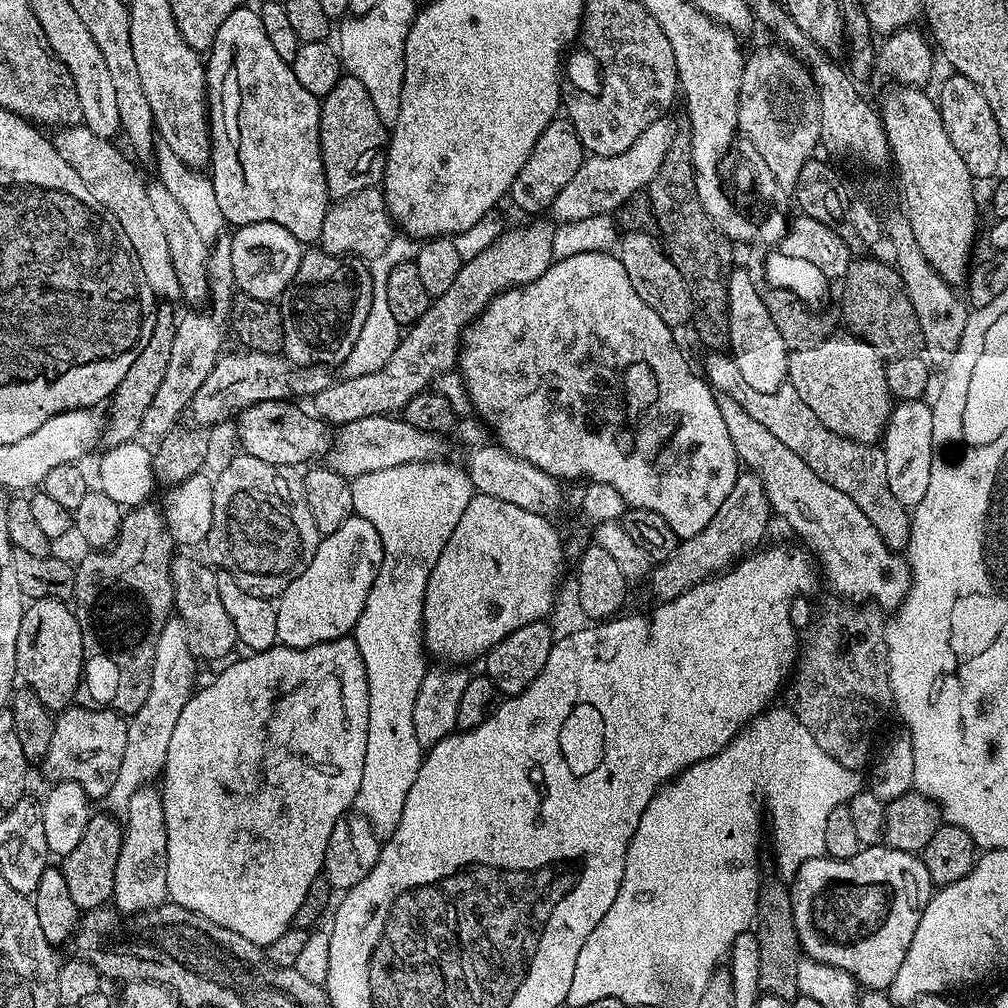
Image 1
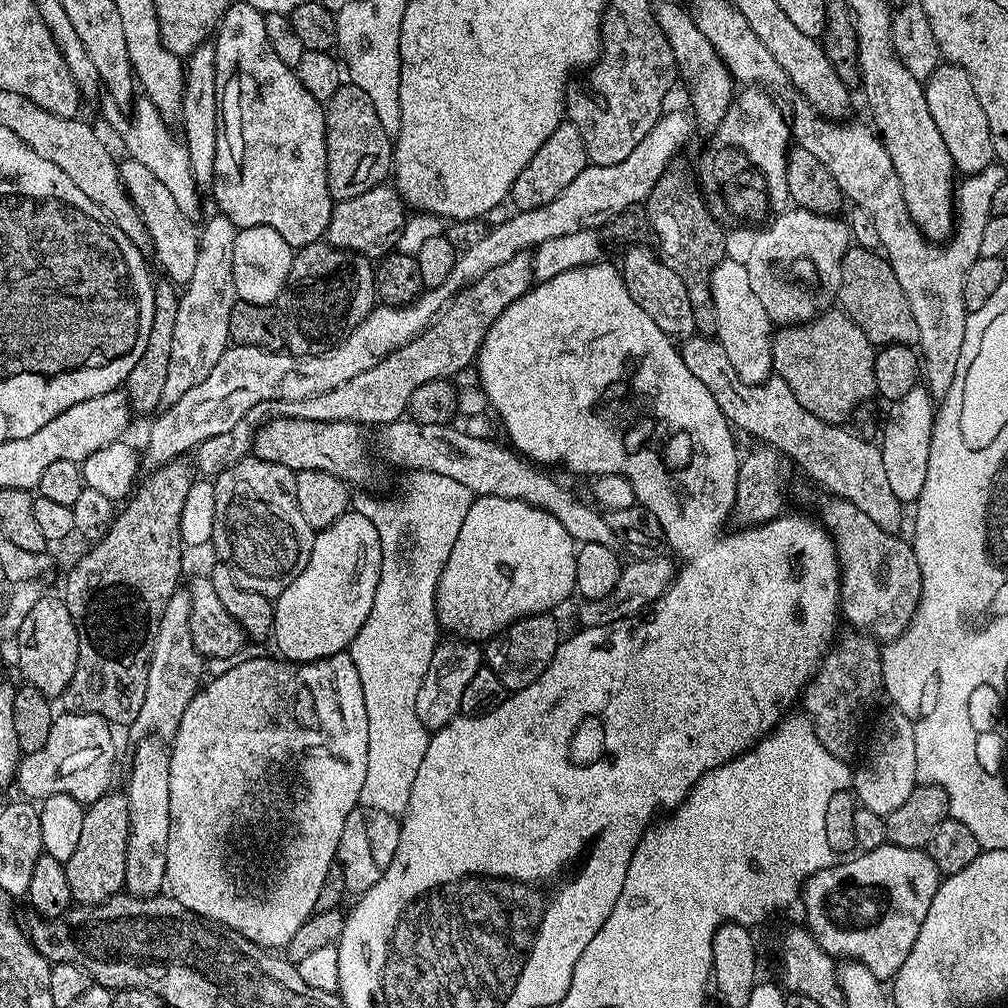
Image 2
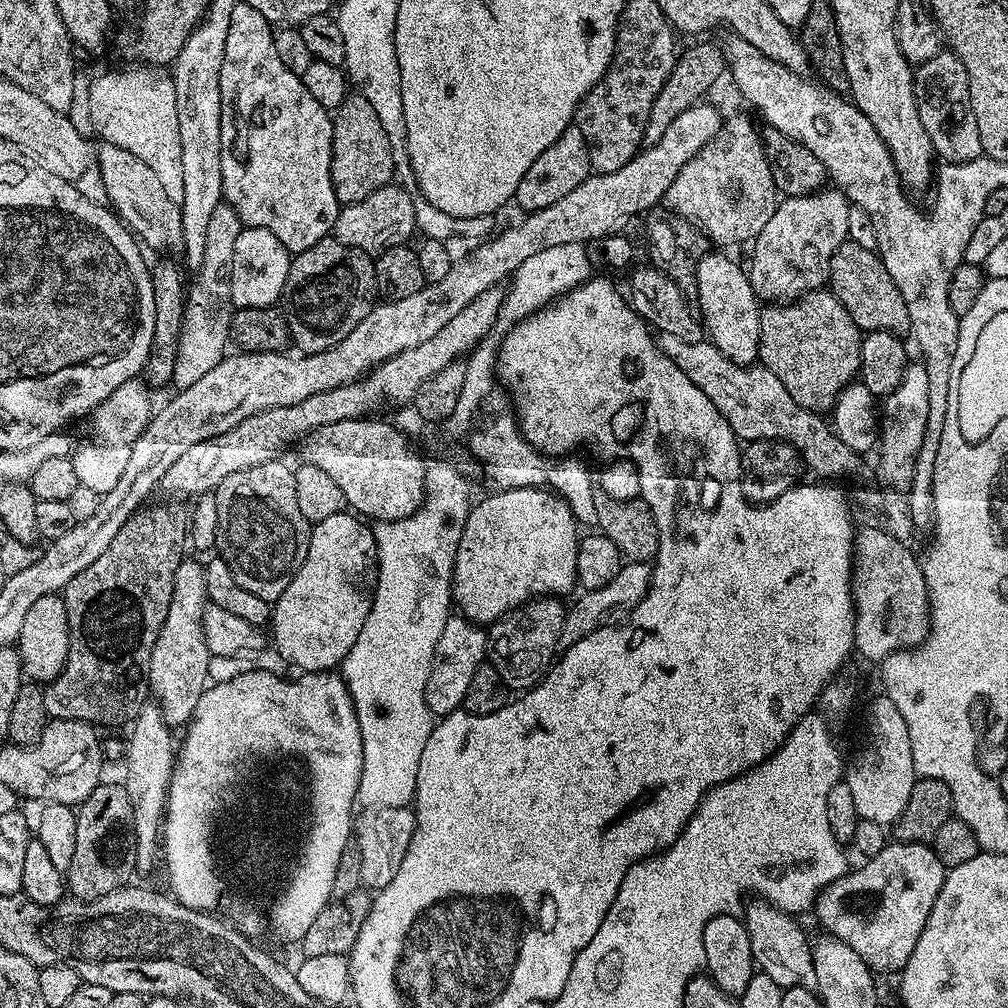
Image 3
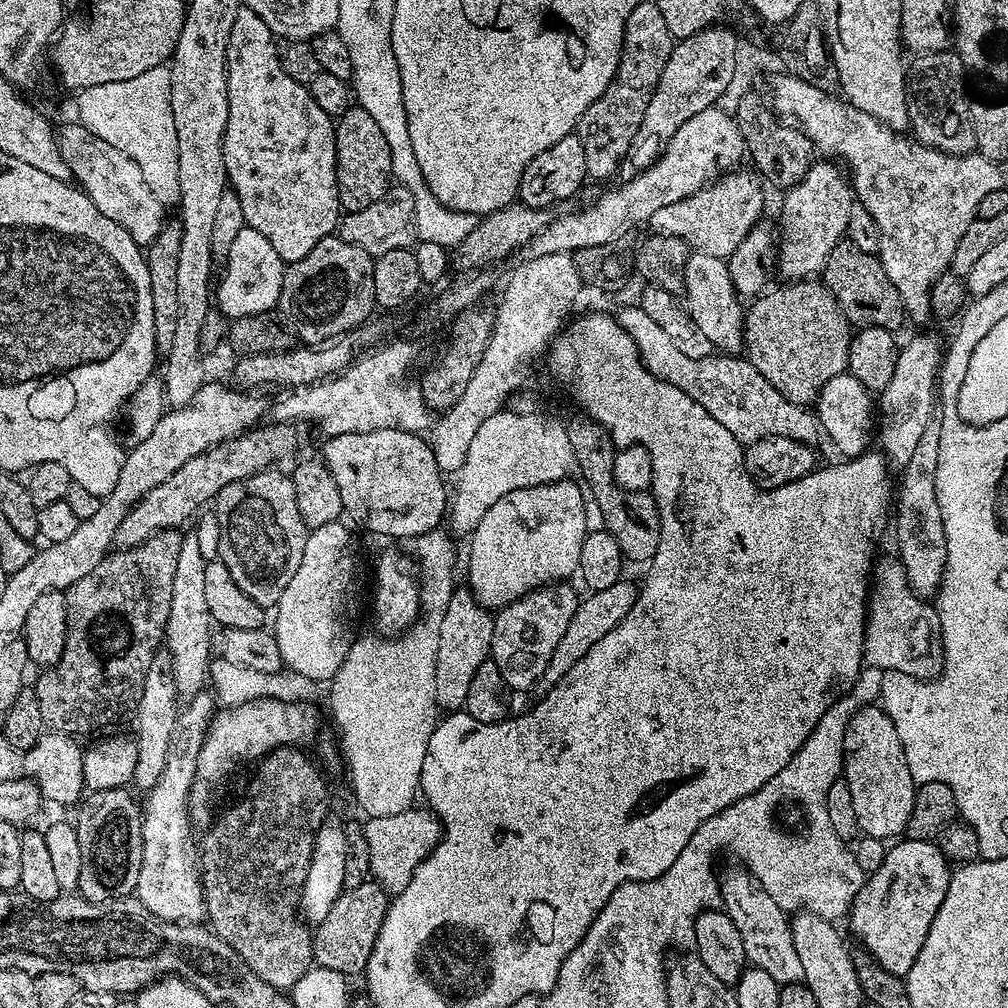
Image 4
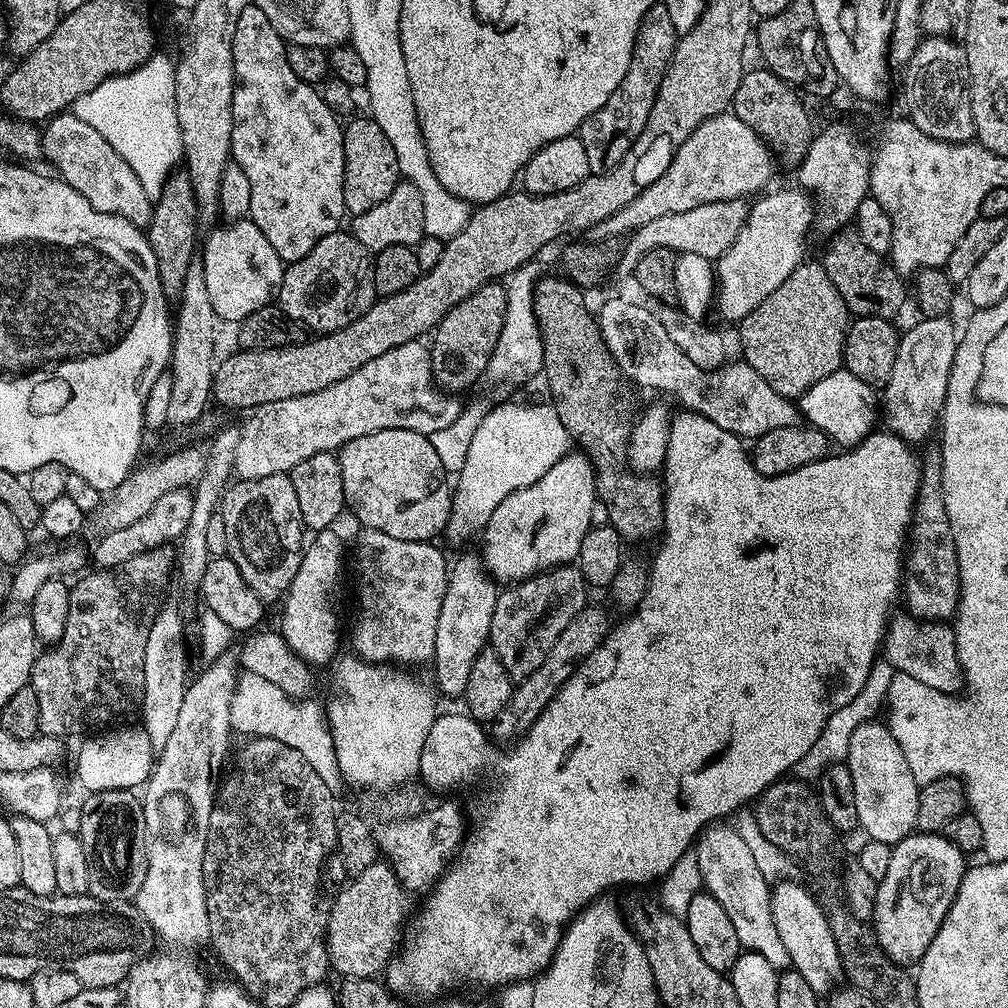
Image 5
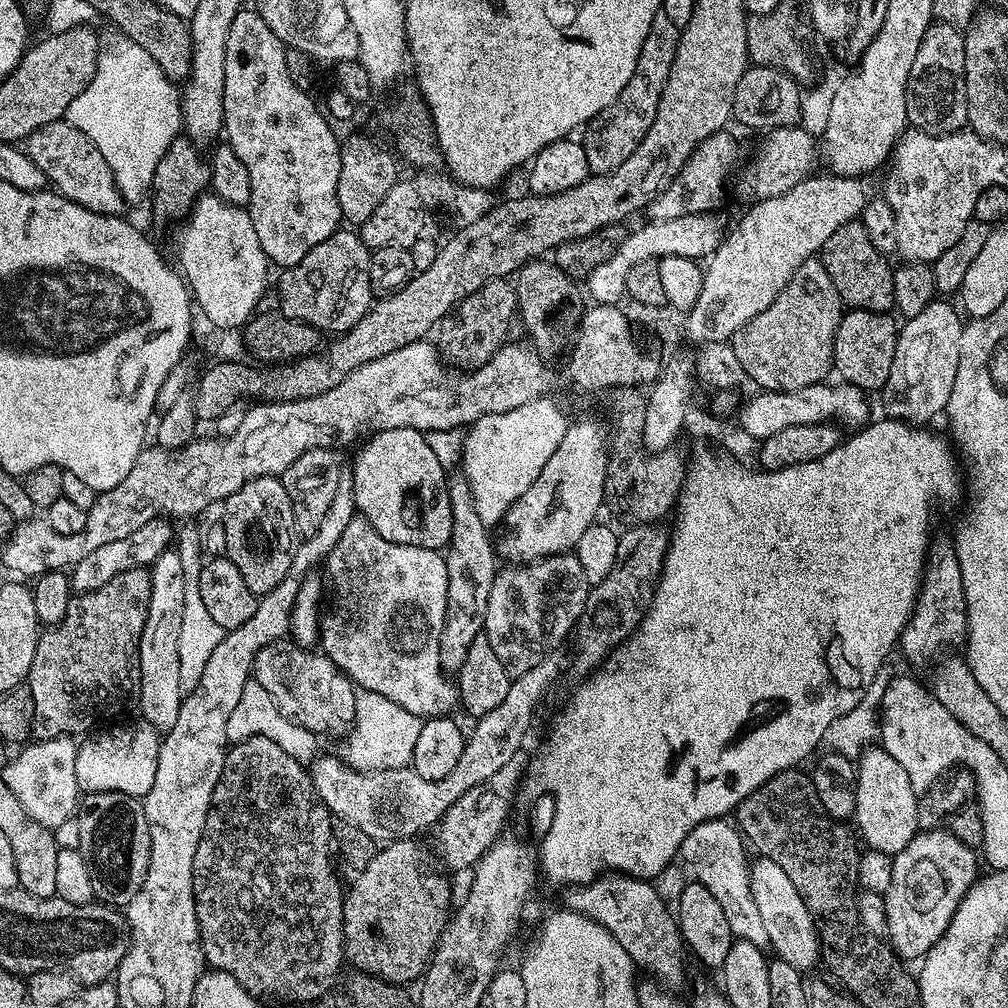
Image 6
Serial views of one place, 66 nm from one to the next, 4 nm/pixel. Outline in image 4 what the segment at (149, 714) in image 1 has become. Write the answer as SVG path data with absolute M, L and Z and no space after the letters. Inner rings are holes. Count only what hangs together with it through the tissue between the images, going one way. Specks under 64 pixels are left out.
M194 530L184 535L181 553L178 554L177 569L174 570L173 593L170 600L170 616L167 618L164 644L171 658L172 673L175 678L177 695L183 699L192 699L203 691L209 681L210 661L214 640L210 638L210 626L213 625L209 614L205 593L205 566L207 560L202 558L198 536Z

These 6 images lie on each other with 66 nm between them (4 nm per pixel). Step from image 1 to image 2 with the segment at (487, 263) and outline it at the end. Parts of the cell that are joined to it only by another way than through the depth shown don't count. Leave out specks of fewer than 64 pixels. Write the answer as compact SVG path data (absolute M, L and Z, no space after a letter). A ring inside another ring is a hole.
M520 252L510 262L502 262L502 266L494 266L494 270L486 270L482 278L463 288L452 297L452 303L433 320L432 325L422 334L418 334L406 346L394 350L378 366L370 366L370 370L362 370L350 382L342 382L342 386L334 386L334 390L326 390L326 394L311 396L305 400L271 400L265 404L254 406L226 434L218 434L214 438L206 438L194 450L194 468L201 477L215 478L223 468L229 468L245 459L252 452L252 441L258 429L265 422L278 416L297 416L299 420L317 420L318 422L350 422L361 426L379 426L401 419L408 411L410 396L418 386L435 380L448 380L455 372L471 365L480 352L480 346L486 336L486 330L522 294L526 294L534 283L532 274L532 257L528 252Z

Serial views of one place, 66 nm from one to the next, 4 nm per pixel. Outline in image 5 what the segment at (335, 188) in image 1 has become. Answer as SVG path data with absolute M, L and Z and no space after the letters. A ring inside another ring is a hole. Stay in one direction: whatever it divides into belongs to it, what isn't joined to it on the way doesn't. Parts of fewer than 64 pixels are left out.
M370 118L356 119L349 119L343 125L344 211L349 217L370 210L370 206L378 206L378 202L382 202L382 198L386 198L402 179L398 158L394 158L394 146L386 142L386 134L382 134L380 127Z

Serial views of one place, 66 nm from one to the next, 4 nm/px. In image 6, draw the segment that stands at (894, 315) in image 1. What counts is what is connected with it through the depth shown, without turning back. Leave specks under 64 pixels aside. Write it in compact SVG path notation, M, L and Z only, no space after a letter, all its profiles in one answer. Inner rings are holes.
M859 219L846 222L826 238L818 253L822 266L826 266L826 274L830 274L830 282L838 290L841 300L849 309L861 308L871 312L893 311L896 299L894 298L894 271L889 257L883 256L874 250L874 242L870 242L870 234L866 234L866 226Z

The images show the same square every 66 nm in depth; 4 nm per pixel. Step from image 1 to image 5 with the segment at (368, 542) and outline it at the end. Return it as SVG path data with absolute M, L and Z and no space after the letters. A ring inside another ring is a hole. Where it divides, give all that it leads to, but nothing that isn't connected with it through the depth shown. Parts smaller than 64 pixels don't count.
M336 530L317 532L307 541L300 557L298 574L290 582L282 597L284 609L280 612L278 631L284 640L307 664L331 665L340 648L340 620L336 617L336 591L340 588L340 575L344 572L344 544Z

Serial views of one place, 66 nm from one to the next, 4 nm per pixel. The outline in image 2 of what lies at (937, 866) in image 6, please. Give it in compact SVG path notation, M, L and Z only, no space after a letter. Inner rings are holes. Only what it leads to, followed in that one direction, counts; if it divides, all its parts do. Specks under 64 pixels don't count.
M889 843L841 860L844 860L841 864L840 861L833 863L832 867L818 870L818 874L804 881L803 923L823 952L833 958L843 958L866 966L866 970L870 970L870 974L874 974L881 982L891 981L902 962L906 962L906 954L910 954L914 938L918 938L918 930L922 930L926 910L930 910L930 902L934 902L934 894L942 879L940 871L934 866L927 851Z

